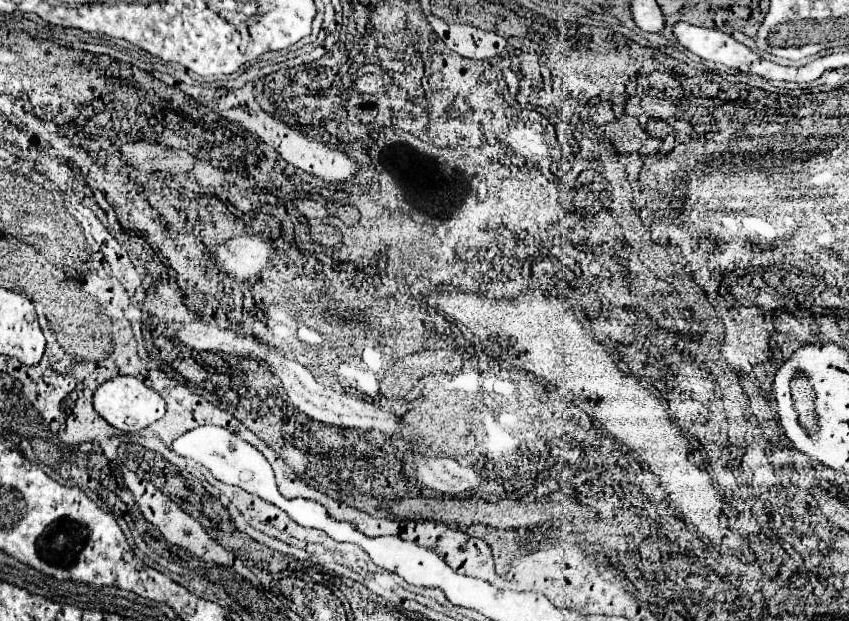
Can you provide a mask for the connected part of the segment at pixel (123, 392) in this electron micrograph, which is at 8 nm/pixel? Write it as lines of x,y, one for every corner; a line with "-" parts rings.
120,375
98,387
98,391
94,393
94,409
106,423
114,425
116,429
120,429
124,433
134,433
134,431
142,431
148,425
152,425
154,421
162,419
166,413
166,401
152,387
146,387
136,377

